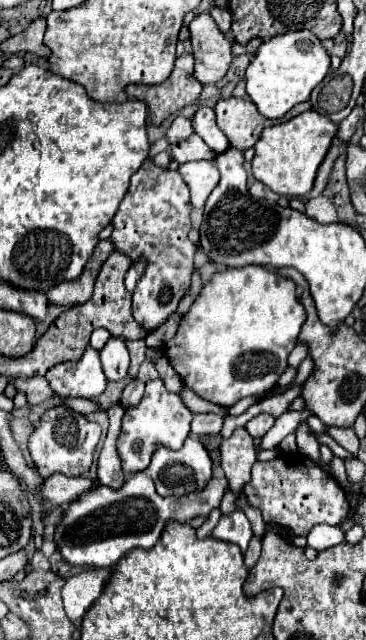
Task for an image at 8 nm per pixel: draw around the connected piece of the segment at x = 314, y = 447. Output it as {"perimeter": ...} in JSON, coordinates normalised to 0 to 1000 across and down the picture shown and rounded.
{"perimeter":[[[820,659],[820,666],[809,669],[809,688],[814,688],[814,703],[852,716],[852,719],[874,719],[874,691],[858,684],[842,659]]]}

